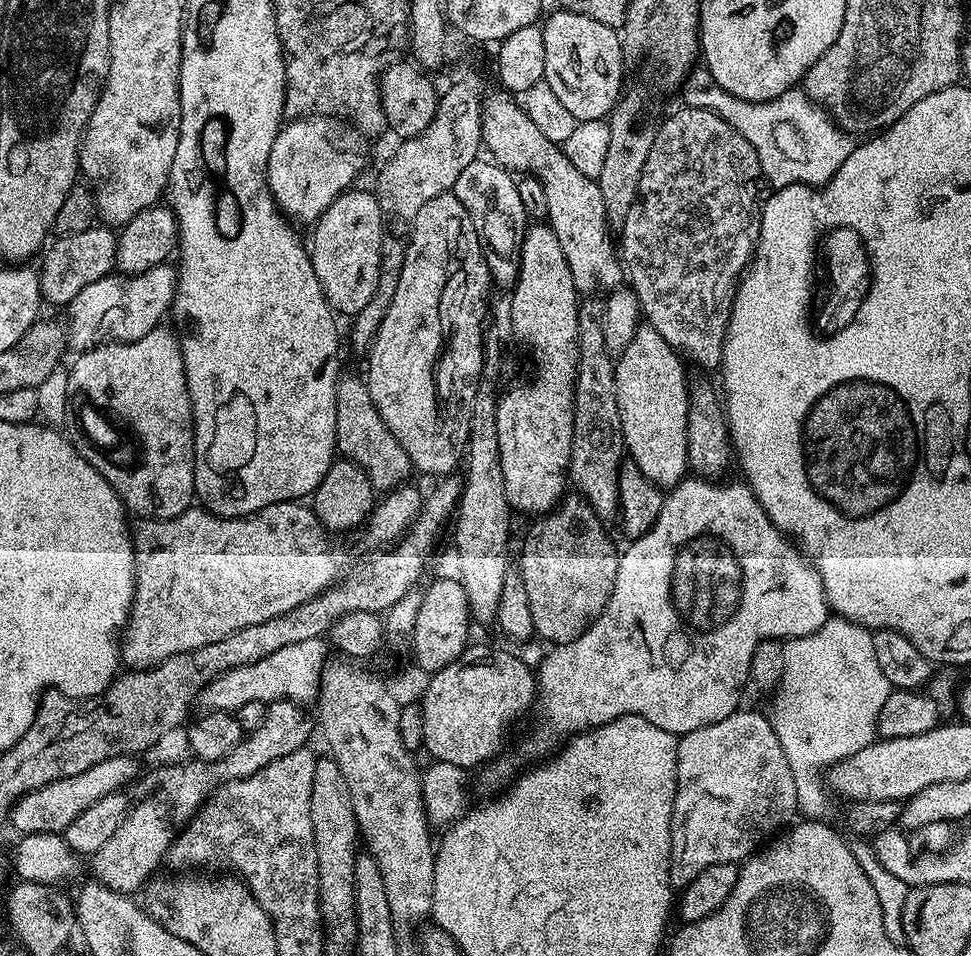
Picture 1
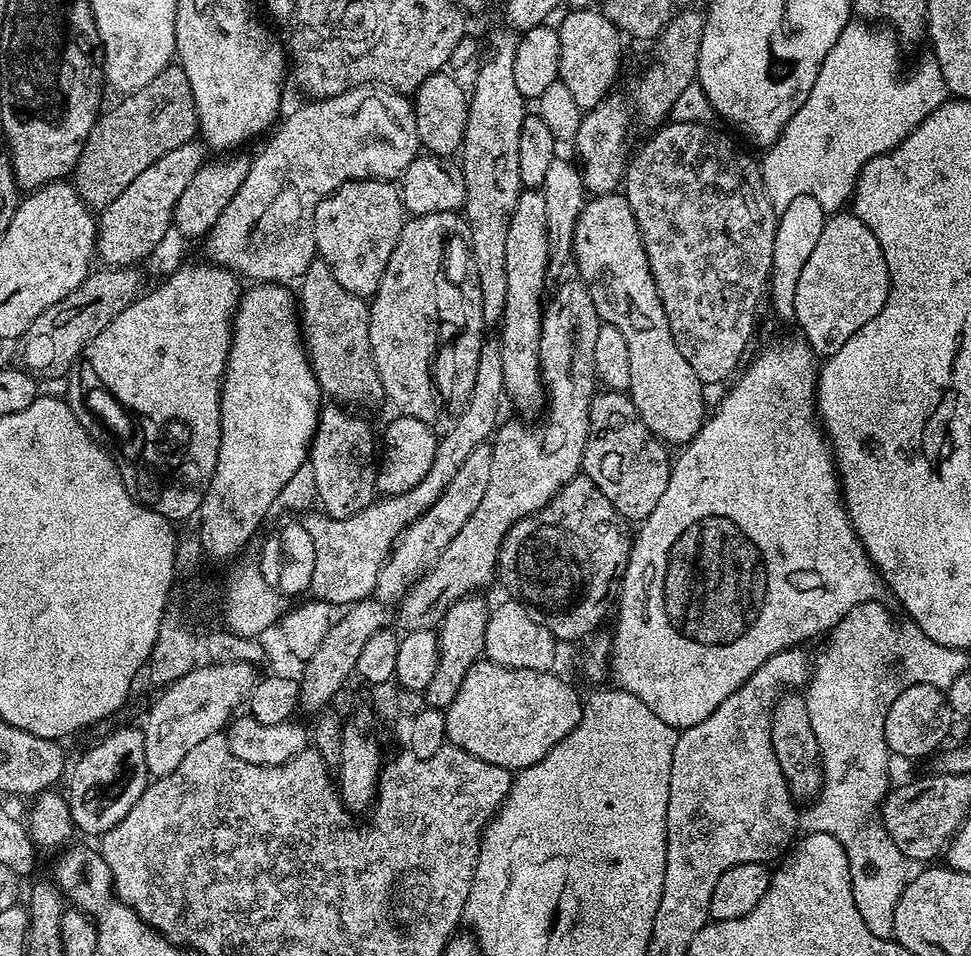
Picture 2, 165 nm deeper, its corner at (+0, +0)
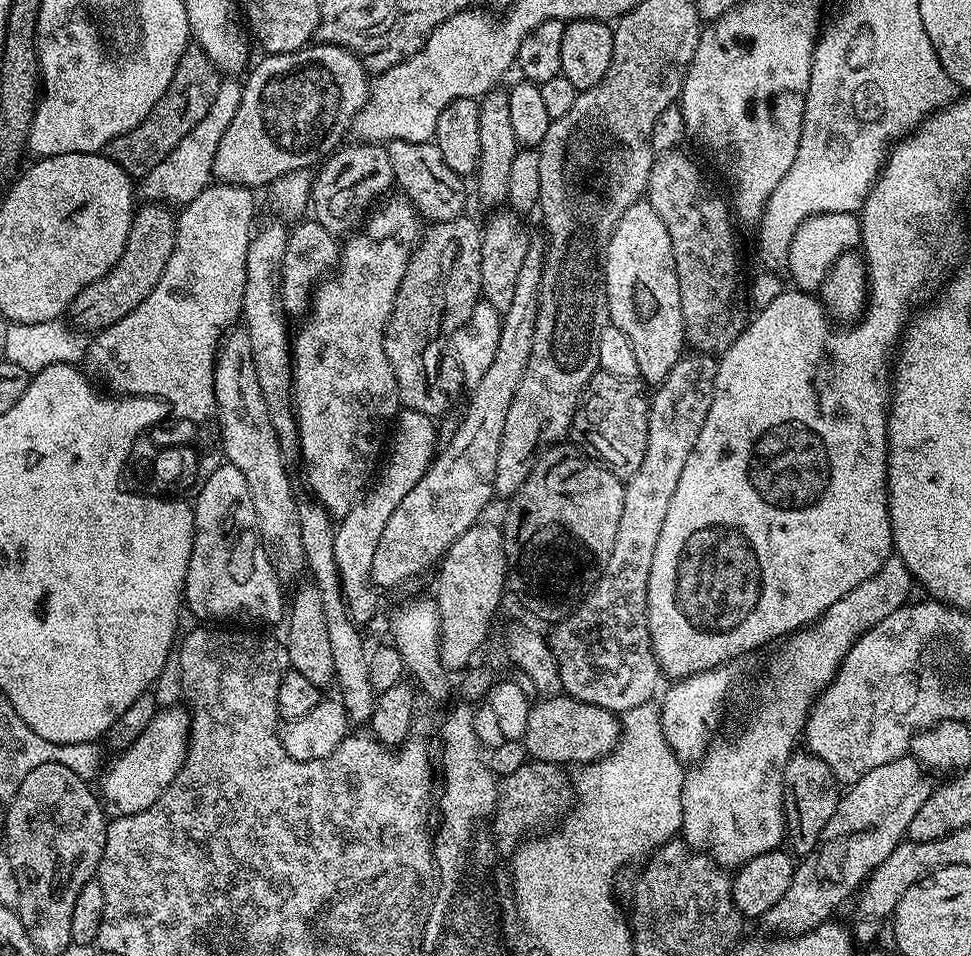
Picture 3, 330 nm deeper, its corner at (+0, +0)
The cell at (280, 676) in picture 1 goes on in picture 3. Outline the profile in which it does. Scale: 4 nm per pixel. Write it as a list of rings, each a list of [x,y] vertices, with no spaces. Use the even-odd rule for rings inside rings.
[[[187,707],[164,708],[157,711],[156,717],[142,730],[135,744],[123,749],[112,765],[103,769],[99,777],[98,795],[104,811],[109,817],[133,816],[154,802],[174,782],[178,770],[188,753],[188,725],[190,713]]]

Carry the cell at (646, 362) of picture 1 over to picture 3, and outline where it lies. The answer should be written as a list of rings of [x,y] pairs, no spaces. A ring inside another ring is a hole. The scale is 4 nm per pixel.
[[[641,198],[632,204],[618,218],[614,230],[604,248],[604,289],[608,295],[608,319],[618,326],[626,338],[630,338],[630,346],[634,346],[634,355],[638,361],[639,379],[645,385],[659,386],[674,370],[674,362],[686,352],[684,335],[684,319],[682,318],[682,302],[678,298],[678,274],[674,262],[674,246],[670,246],[670,234],[658,218],[655,210],[649,206],[647,199]]]

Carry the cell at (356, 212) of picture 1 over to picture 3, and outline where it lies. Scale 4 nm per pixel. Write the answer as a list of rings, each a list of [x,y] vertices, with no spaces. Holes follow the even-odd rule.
[[[380,142],[355,143],[349,148],[341,147],[327,157],[319,165],[312,182],[311,215],[334,234],[351,233],[365,219],[369,209],[389,191],[387,188],[392,188],[394,184],[390,155],[385,145]]]

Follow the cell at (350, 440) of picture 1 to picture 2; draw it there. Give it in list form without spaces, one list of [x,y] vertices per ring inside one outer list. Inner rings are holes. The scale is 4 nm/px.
[[[317,258],[312,261],[306,274],[298,281],[300,296],[298,292],[298,319],[303,335],[306,337],[306,351],[308,361],[312,364],[312,372],[321,393],[328,396],[329,401],[340,406],[355,406],[360,408],[372,408],[379,400],[385,399],[384,387],[378,378],[378,370],[374,366],[374,358],[370,350],[370,314],[368,313],[369,301],[358,294],[350,294],[338,278],[328,269],[323,260]]]

